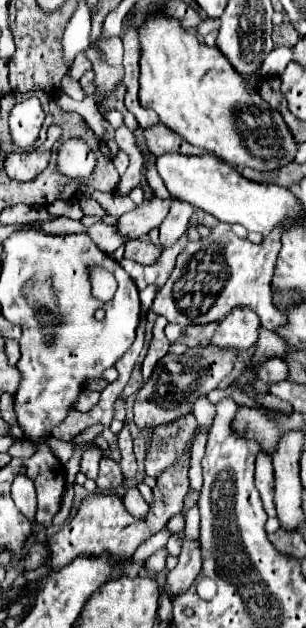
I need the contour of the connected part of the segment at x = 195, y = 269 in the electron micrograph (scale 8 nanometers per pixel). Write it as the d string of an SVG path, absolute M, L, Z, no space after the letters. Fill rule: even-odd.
M218 224L210 236L188 246L178 254L176 268L164 288L156 294L152 310L182 328L192 324L222 322L234 308L250 308L268 330L286 326L286 316L272 306L272 274L280 250L280 234L270 234L262 244L238 238L228 224Z

